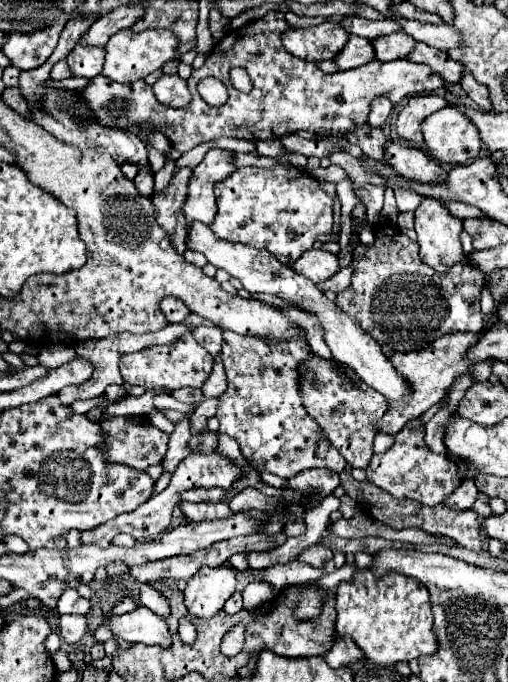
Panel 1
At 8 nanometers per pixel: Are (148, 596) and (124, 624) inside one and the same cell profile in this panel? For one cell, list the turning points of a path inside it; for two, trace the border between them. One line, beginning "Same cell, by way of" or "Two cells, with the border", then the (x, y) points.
Two cells, with the border (139, 605), (143, 607), (148, 607), (151, 611), (153, 611), (153, 613), (156, 613), (159, 617), (161, 617), (161, 619), (163, 619)

